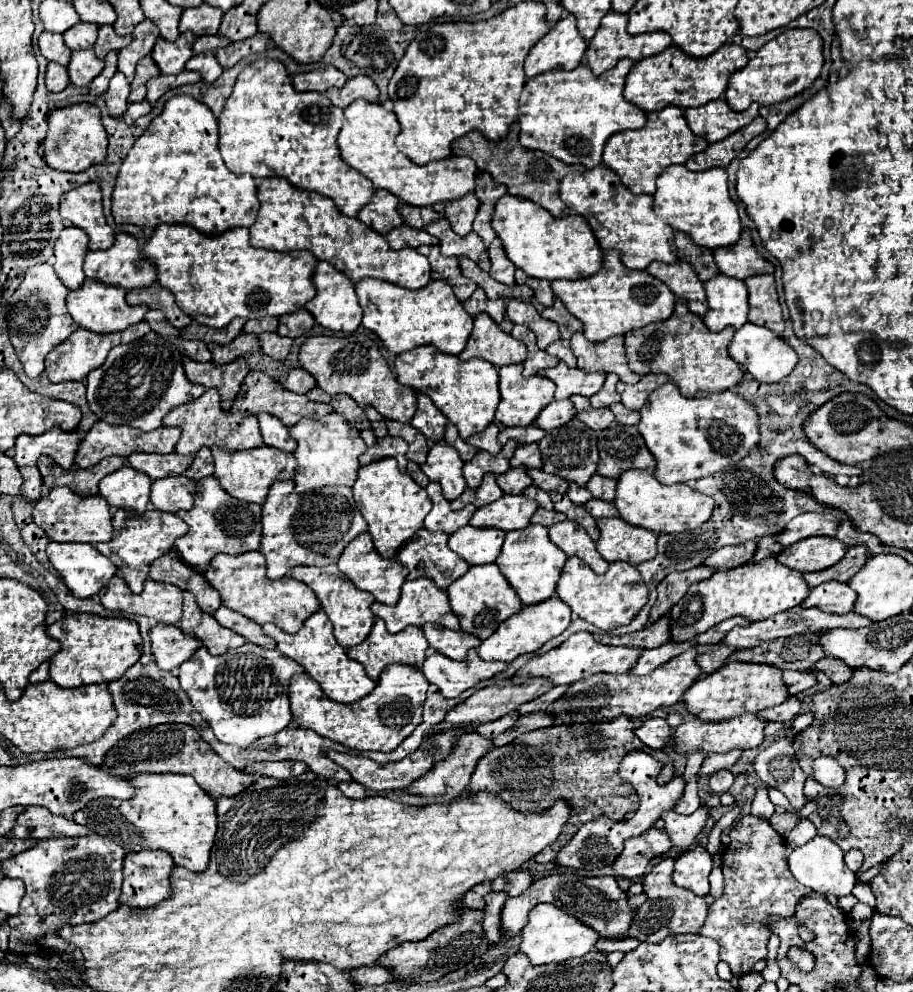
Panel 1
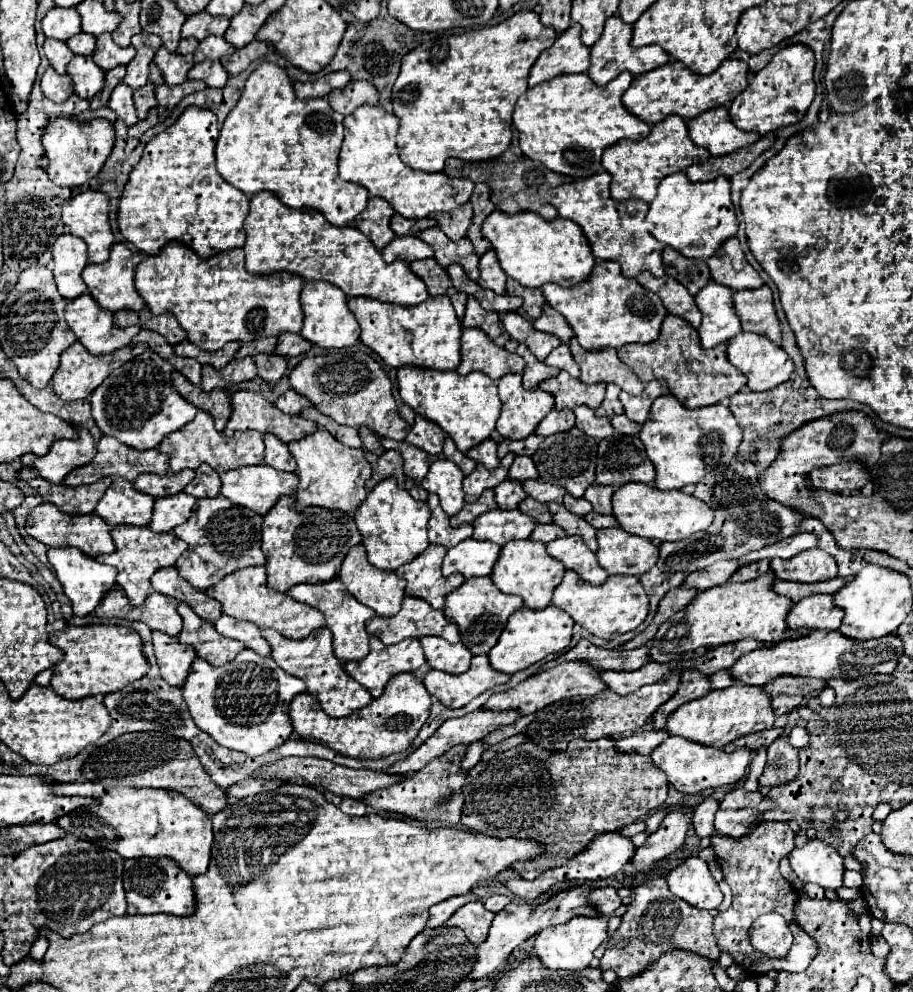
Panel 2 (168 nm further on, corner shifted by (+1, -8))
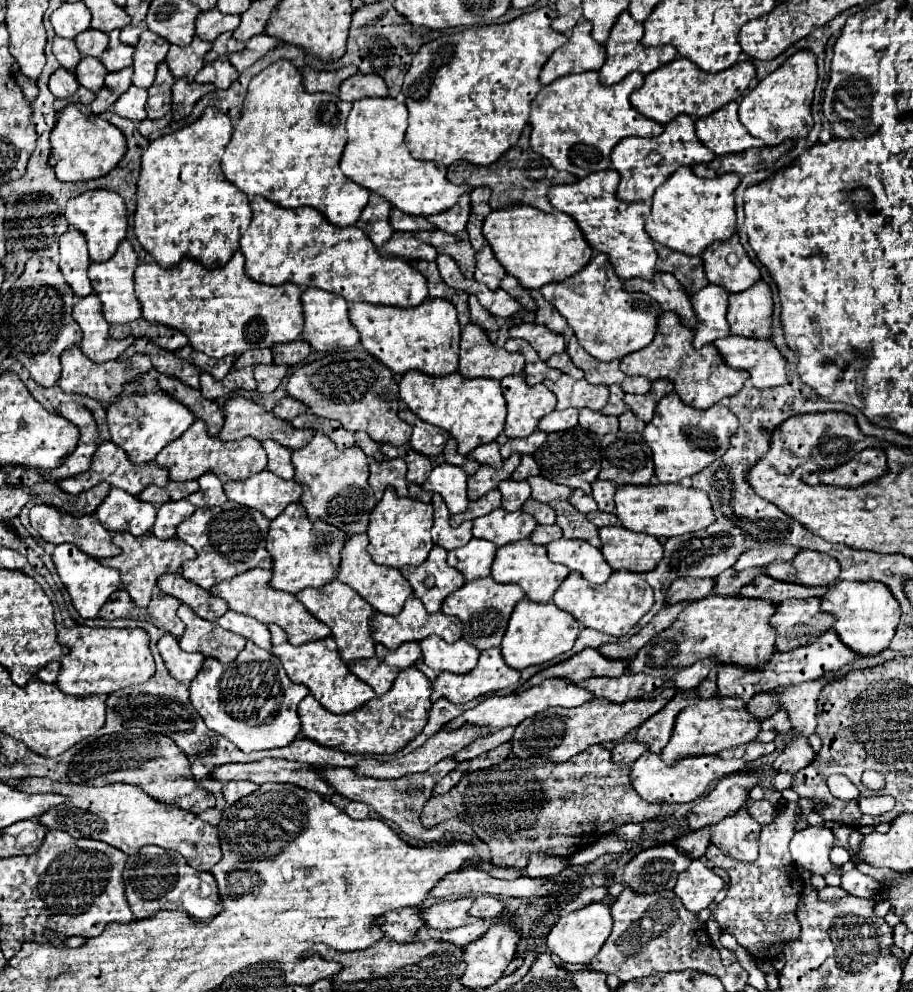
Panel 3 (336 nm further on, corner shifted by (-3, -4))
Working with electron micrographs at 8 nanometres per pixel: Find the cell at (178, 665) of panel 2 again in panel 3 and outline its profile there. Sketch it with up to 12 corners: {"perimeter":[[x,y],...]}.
{"perimeter":[[173,635],[157,643],[171,677],[183,685],[199,673],[205,657],[185,653]]}

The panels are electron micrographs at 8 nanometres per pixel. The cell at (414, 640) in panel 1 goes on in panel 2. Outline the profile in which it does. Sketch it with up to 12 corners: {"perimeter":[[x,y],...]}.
{"perimeter":[[405,639],[349,661],[345,671],[373,697],[387,681],[427,663],[421,643]]}

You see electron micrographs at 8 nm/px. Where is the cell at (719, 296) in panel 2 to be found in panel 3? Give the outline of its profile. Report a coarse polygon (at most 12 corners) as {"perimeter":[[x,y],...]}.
{"perimeter":[[707,285],[691,297],[695,349],[729,335],[729,293]]}

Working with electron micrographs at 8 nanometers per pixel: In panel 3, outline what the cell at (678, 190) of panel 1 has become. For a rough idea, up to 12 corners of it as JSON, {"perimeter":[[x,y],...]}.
{"perimeter":[[691,167],[655,191],[645,231],[701,255],[735,233],[739,175]]}

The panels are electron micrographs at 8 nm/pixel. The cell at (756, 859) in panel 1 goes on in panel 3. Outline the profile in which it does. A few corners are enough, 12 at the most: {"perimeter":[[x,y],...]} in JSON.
{"perimeter":[[799,803],[763,827],[759,859],[739,863],[717,845],[705,857],[731,885],[721,931],[755,959],[799,935],[803,877],[789,841]]}

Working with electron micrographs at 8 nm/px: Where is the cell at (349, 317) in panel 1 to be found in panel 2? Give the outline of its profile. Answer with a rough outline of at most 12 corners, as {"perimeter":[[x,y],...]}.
{"perimeter":[[307,281],[301,335],[327,349],[357,343],[361,329],[339,287]]}

